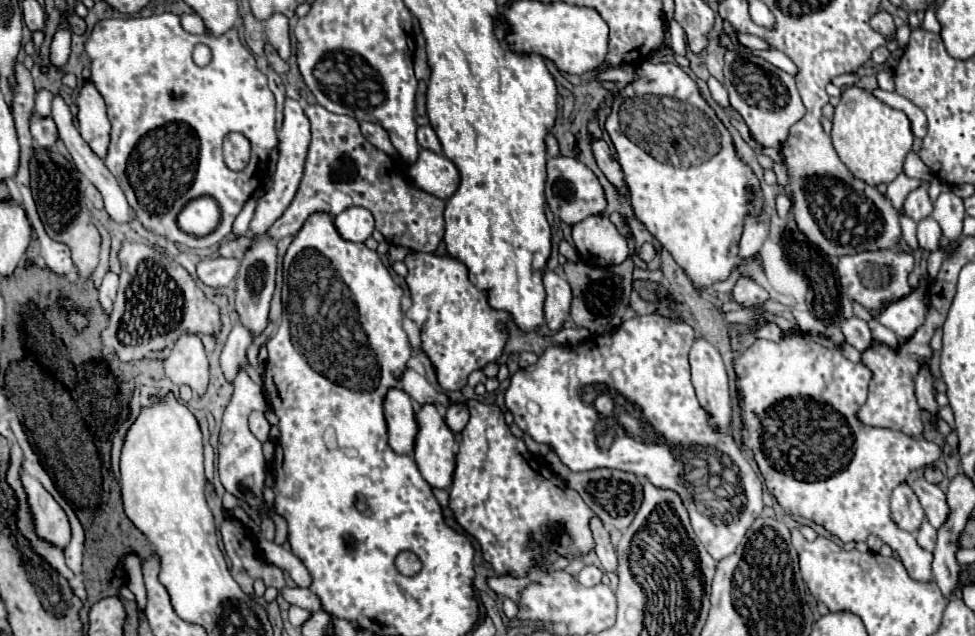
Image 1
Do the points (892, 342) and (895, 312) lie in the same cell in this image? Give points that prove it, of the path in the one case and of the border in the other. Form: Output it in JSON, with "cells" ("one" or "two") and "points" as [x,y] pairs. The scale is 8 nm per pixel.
{"cells":"two","points":[[876,316],[879,319],[879,322],[883,326],[889,328],[889,330],[892,330],[897,335],[897,338],[900,341]]}

